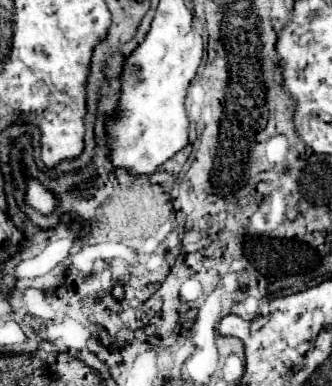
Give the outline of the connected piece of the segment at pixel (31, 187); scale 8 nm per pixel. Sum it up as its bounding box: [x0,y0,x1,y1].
[24,179,58,215]

